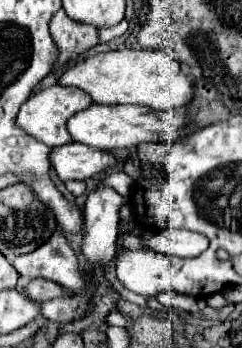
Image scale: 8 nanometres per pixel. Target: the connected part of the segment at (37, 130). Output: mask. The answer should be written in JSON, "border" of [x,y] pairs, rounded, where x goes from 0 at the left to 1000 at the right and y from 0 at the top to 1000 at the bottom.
{"border":[[[215,247],[215,253],[190,253],[190,259],[165,259],[149,270],[132,270],[83,310],[74,322],[74,339],[66,339],[66,356],[107,374],[124,391],[140,391],[149,402],[182,408],[190,420],[207,425],[231,425],[231,420],[256,420],[256,414],[281,414],[281,408],[306,408],[298,391],[281,385],[273,374],[273,351],[281,339],[298,339],[322,316],[339,322],[347,310],[372,310],[388,293],[380,282],[347,264],[347,259],[322,259],[322,253],[273,253],[273,247]]]}

